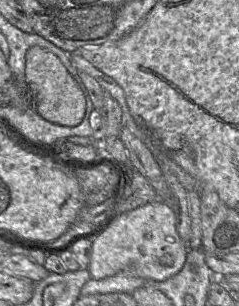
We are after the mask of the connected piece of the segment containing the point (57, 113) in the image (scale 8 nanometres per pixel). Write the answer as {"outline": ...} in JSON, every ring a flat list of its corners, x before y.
{"outline":[[40,46,30,47,25,54,24,71,24,82,31,93,32,107,43,119,66,127,77,126,82,122,86,110,85,98,55,54]]}

